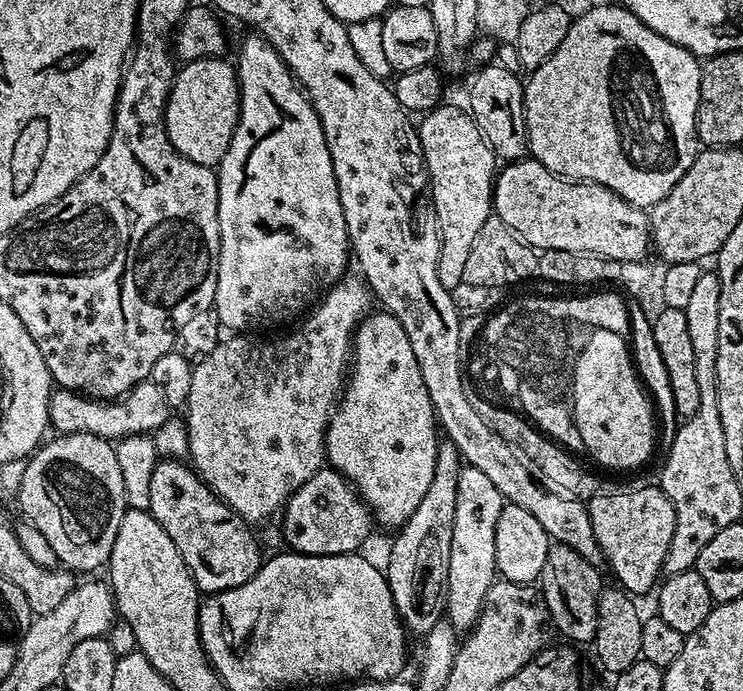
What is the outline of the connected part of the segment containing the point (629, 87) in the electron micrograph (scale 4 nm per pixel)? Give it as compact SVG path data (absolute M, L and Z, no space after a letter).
M619 3L600 4L589 12L584 12L580 17L573 19L568 26L566 38L550 54L542 66L538 66L524 84L524 117L526 118L526 130L528 131L528 151L531 159L542 162L549 170L577 182L589 184L601 184L618 194L626 202L630 202L635 208L651 210L655 204L662 202L674 186L678 186L678 178L690 170L698 151L696 138L696 115L698 114L698 102L700 101L700 65L701 61L690 50L662 38L662 34L654 34L650 26L646 26L630 10L620 7Z

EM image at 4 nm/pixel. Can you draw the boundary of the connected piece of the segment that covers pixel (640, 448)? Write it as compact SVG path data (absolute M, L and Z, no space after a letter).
M600 332L588 352L584 352L584 361L573 366L576 375L576 414L575 424L580 428L583 451L589 453L604 468L636 468L648 460L652 452L652 408L648 405L648 396L636 377L636 368L632 365L630 344L620 344L616 336Z

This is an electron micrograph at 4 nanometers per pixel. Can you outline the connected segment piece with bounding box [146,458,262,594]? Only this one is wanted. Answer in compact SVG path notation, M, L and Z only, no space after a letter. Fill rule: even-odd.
M180 458L157 459L150 478L150 506L146 510L170 534L170 542L178 546L201 593L234 590L242 582L250 582L262 563L253 525L219 500L196 475L195 467L183 463Z

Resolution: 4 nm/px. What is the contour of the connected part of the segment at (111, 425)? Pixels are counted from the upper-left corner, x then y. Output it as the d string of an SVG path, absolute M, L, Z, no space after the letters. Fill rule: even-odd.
M150 379L143 380L131 388L119 400L89 400L79 392L53 391L48 407L48 419L57 433L89 432L118 441L126 436L152 434L170 418L170 409L158 386Z

